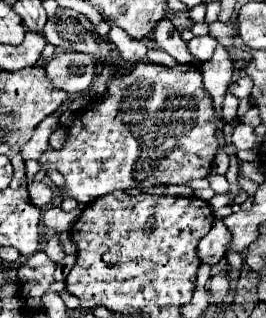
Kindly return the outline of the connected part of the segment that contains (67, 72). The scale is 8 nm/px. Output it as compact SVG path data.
M60 53L46 63L48 79L56 89L62 89L70 95L88 91L96 77L96 61L84 53Z

